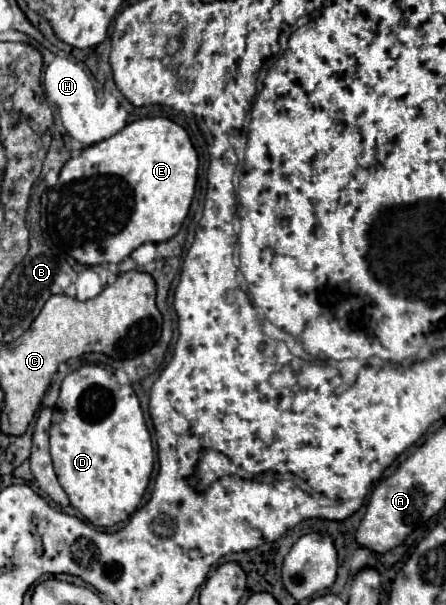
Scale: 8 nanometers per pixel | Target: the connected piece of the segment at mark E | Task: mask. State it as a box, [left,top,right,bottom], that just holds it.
[47,118,199,266]

